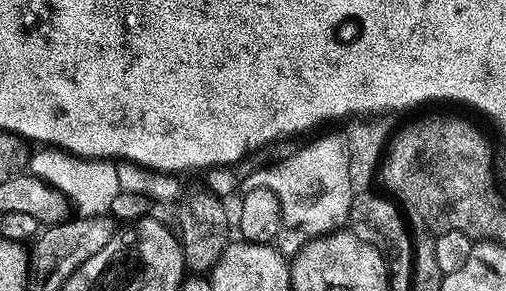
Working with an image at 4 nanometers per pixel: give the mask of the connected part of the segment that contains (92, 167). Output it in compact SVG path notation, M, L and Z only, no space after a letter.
M41 147L28 156L27 171L53 186L80 217L104 216L110 212L114 196L121 193L116 164L106 158L75 157L61 149Z

